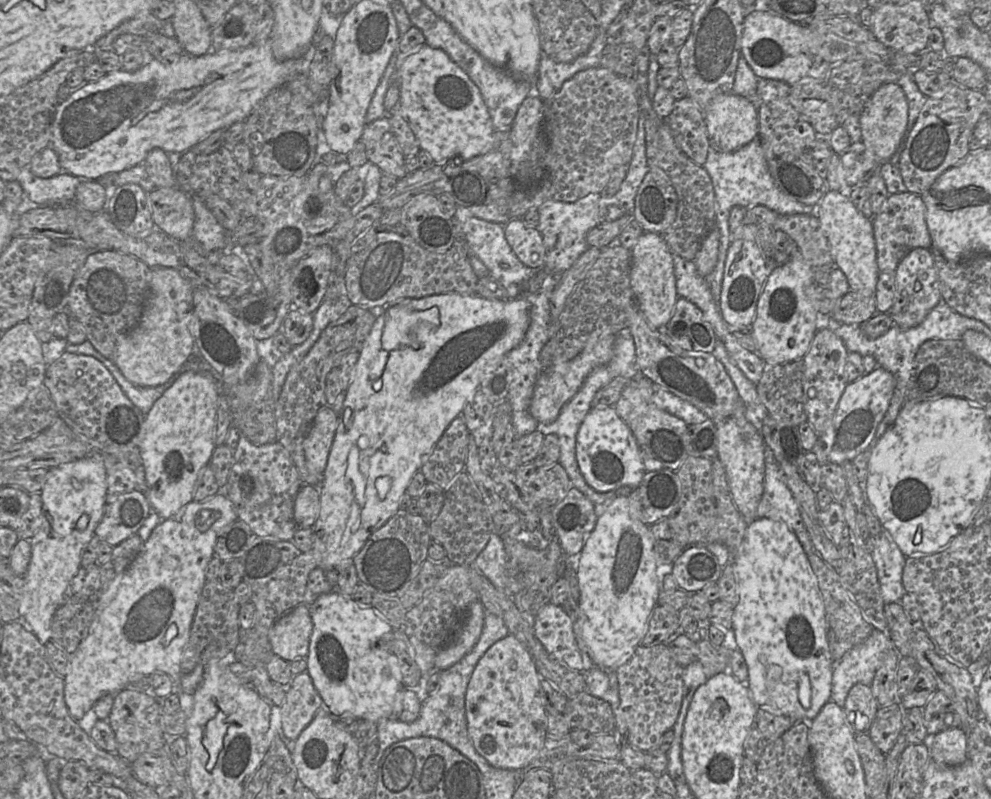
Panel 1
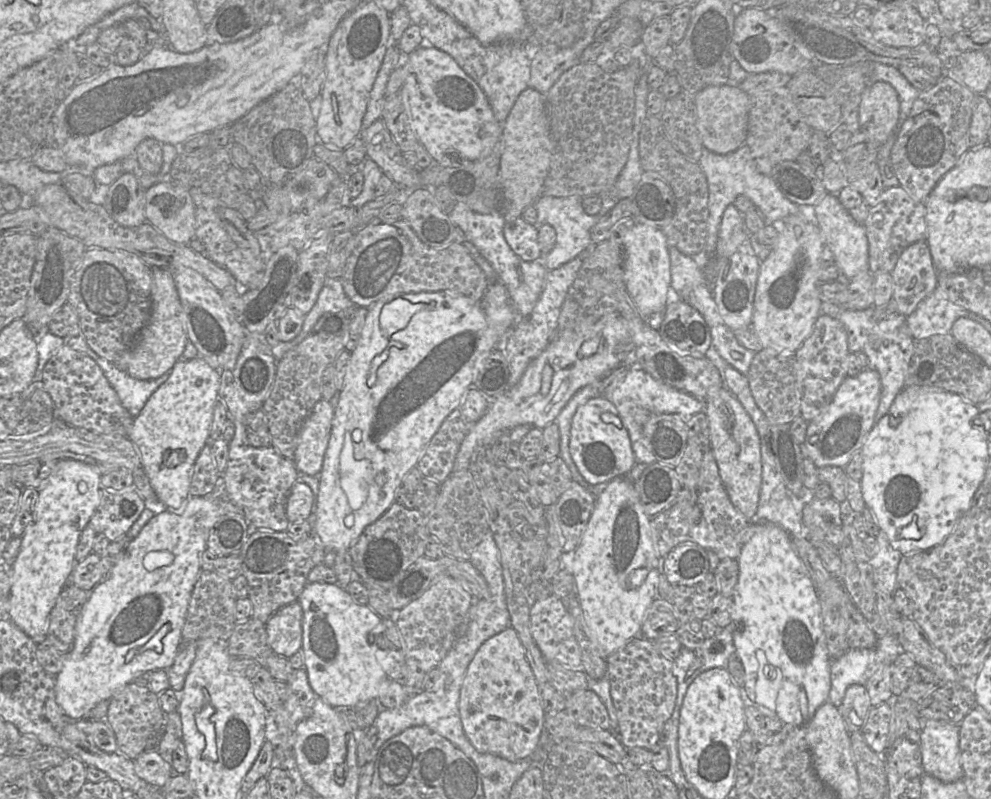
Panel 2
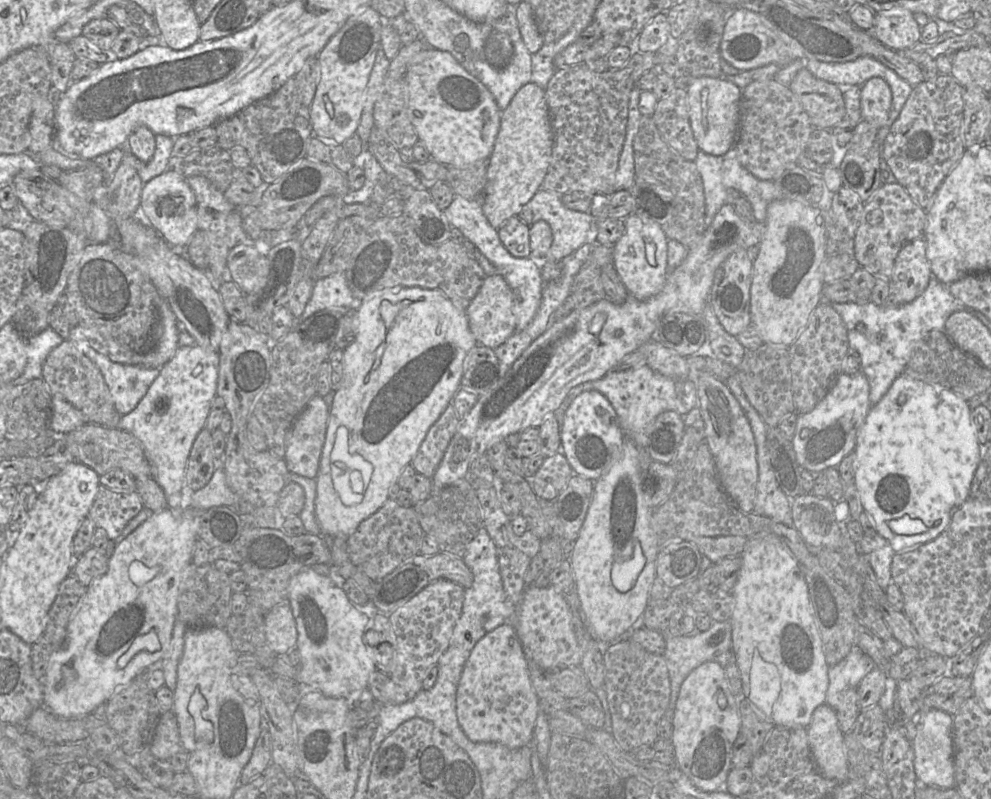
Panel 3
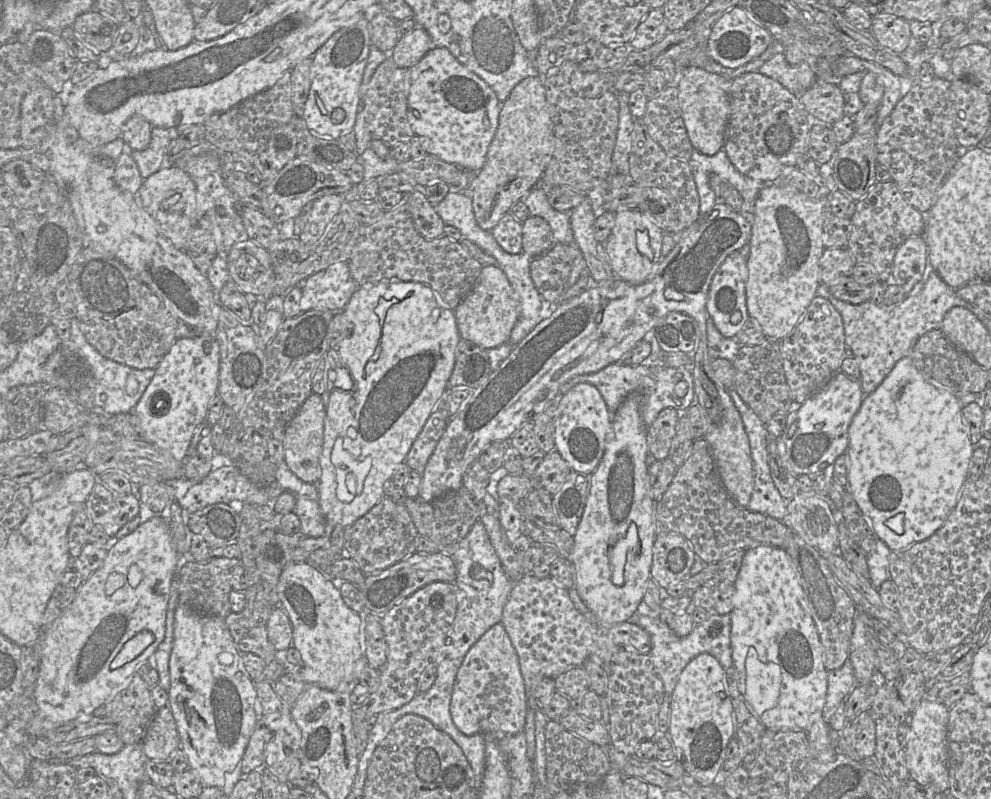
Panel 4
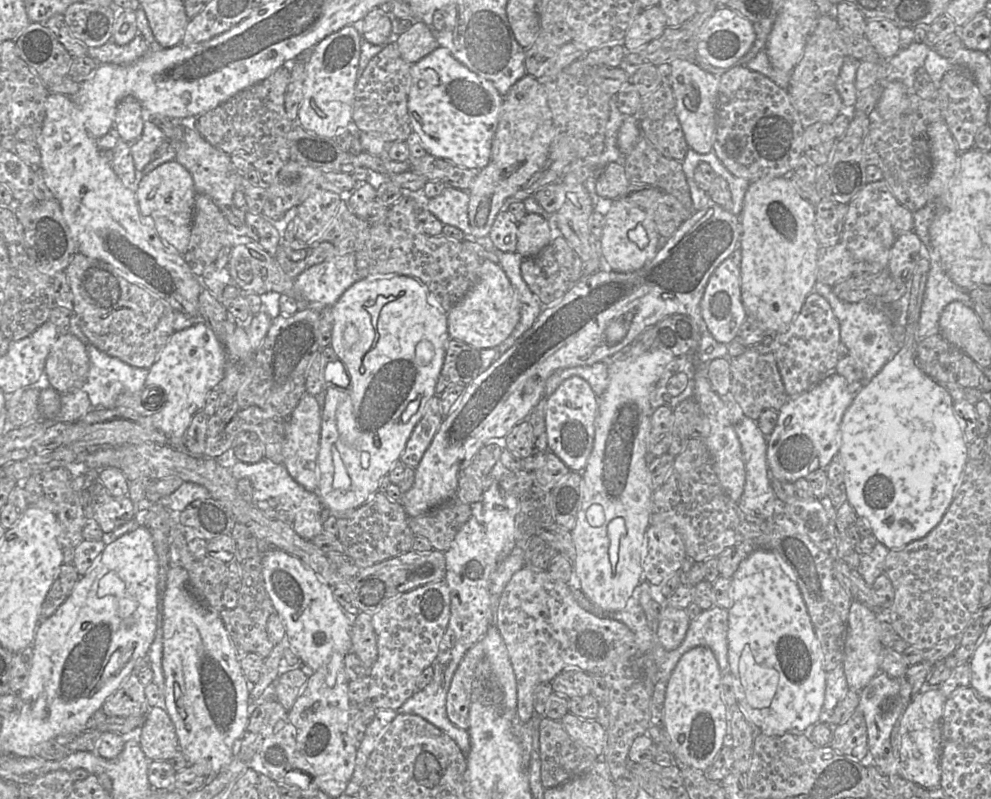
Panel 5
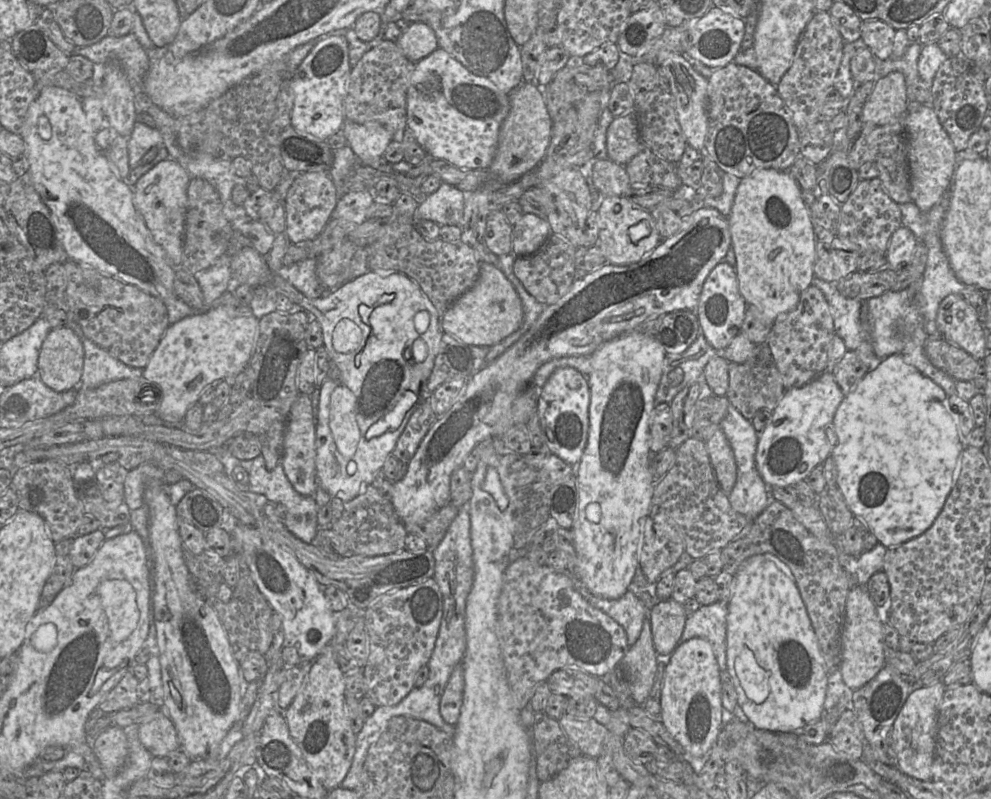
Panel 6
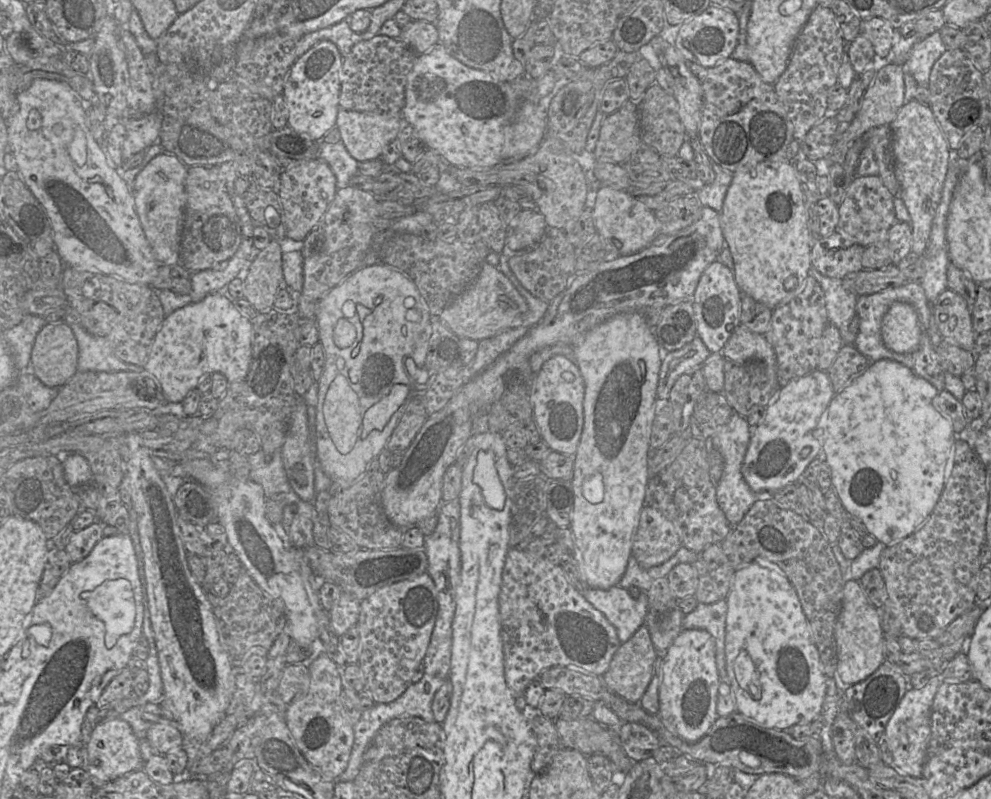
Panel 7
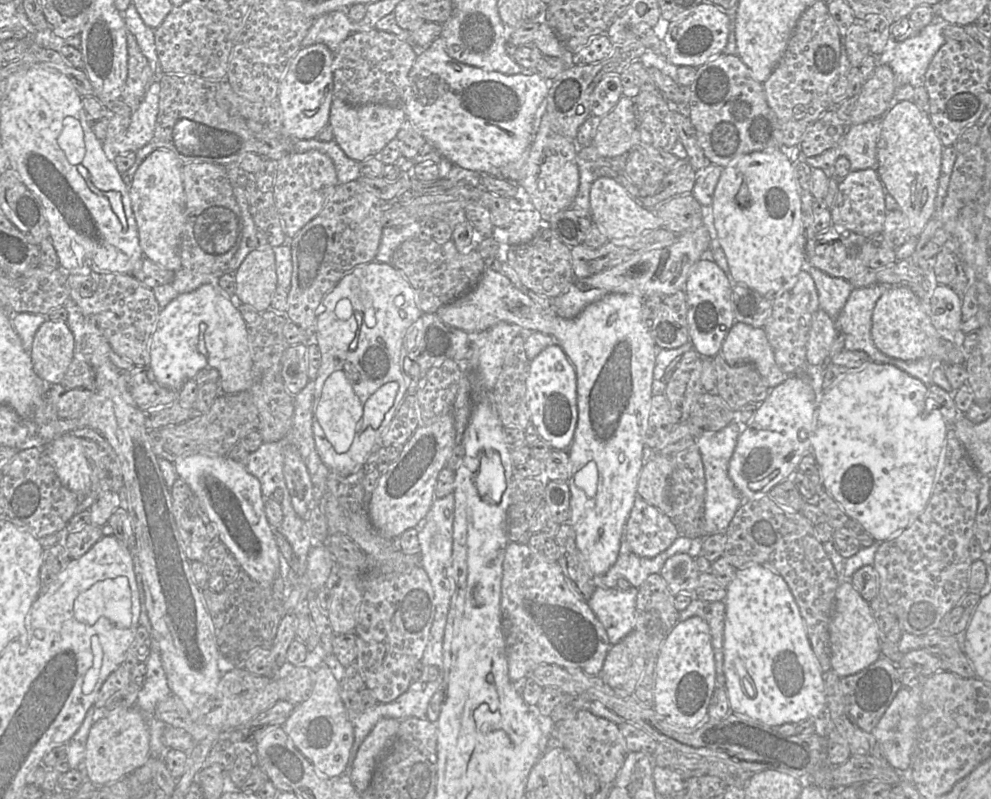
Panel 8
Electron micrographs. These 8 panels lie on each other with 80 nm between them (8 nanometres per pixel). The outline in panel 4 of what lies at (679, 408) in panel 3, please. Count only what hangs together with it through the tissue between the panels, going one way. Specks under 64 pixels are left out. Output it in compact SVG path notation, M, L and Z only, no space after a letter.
M621 362L612 363L599 371L572 377L563 383L559 393L564 394L579 383L590 383L601 393L608 409L615 412L622 402L635 393L642 393L641 417L647 429L656 419L659 412L665 408L687 411L695 403L694 379L690 367L672 368L663 362L643 362L638 365L624 365Z

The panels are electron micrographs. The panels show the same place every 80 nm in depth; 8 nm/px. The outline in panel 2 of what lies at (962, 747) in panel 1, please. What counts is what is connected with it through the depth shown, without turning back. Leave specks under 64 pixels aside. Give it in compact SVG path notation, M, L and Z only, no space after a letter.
M923 721L919 742L924 772L951 783L962 779L959 725L944 721Z

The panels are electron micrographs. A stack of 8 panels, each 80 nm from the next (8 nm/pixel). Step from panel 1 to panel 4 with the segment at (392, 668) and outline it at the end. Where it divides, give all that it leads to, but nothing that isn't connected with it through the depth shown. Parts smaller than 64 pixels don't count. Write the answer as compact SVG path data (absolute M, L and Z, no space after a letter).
M306 562L288 564L277 584L279 606L287 613L292 629L294 646L301 654L304 667L299 675L306 684L314 684L329 690L352 688L358 684L359 674L367 664L364 657L365 622L364 614L351 610L343 601L338 584L334 583L315 565Z

